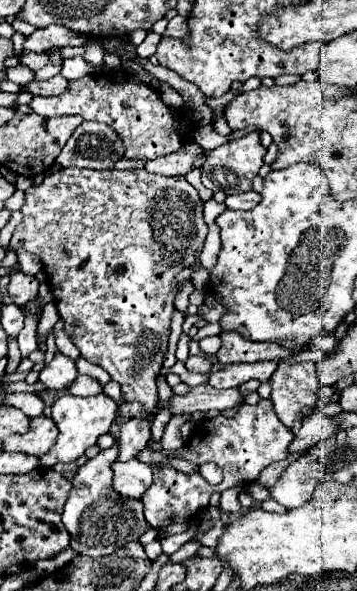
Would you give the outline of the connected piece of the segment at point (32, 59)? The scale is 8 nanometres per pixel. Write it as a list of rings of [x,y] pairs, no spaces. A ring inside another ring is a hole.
[[[55,48],[52,49],[51,53],[23,53],[22,57],[20,57],[20,62],[22,62],[24,65],[27,65],[34,72],[37,72],[48,63],[61,64],[63,59],[59,54],[59,48]]]

